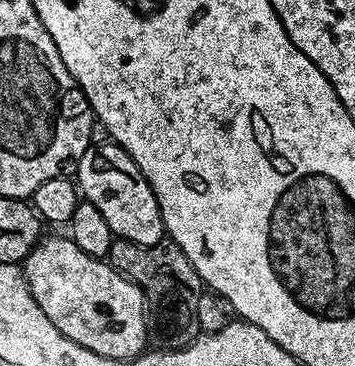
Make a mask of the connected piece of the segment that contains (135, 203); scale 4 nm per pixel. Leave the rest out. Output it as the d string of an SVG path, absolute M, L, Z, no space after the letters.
M115 143L89 145L76 167L74 180L83 200L93 204L106 218L113 238L139 245L156 245L165 240L158 199L150 183L146 183L142 171L138 171L138 163L134 163L132 156L122 146Z

